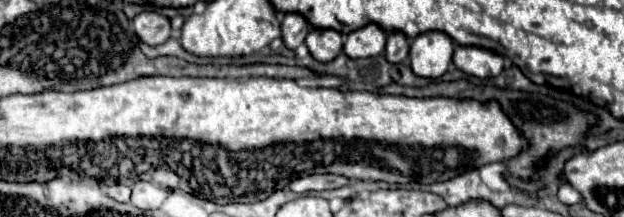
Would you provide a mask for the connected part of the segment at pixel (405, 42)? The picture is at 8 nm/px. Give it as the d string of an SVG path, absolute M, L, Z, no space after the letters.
M389 33L387 47L385 47L387 61L399 65L407 59L407 55L409 55L409 39L403 33Z

